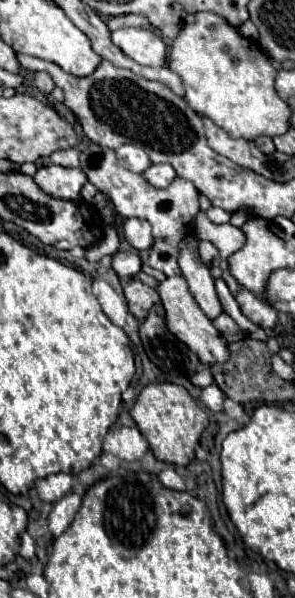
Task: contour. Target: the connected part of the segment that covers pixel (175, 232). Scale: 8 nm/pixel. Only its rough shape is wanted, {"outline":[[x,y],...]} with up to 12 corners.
{"outline":[[88,143],[80,169],[124,219],[146,219],[148,265],[178,275],[196,187],[150,187],[108,147]]}

